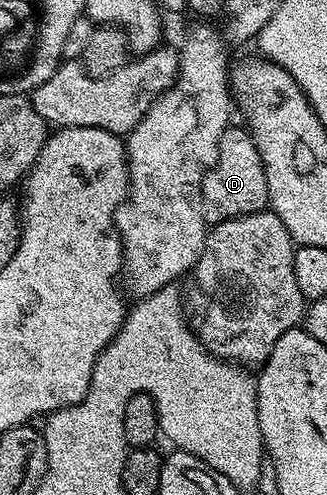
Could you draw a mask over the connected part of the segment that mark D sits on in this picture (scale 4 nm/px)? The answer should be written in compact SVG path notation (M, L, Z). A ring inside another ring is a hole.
M229 127L223 132L217 147L217 159L203 177L203 218L211 227L234 217L264 212L269 205L269 183L265 179L265 167L261 163L261 155L246 128L238 128Z

